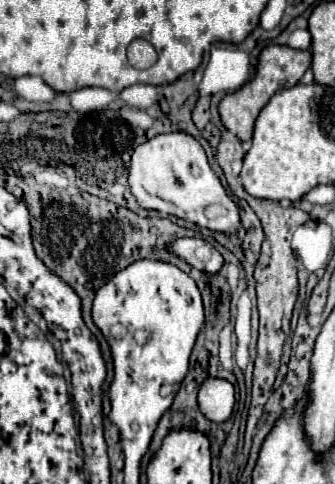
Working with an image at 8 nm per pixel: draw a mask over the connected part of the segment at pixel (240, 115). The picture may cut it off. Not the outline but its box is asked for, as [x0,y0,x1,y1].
[218,44,312,142]

